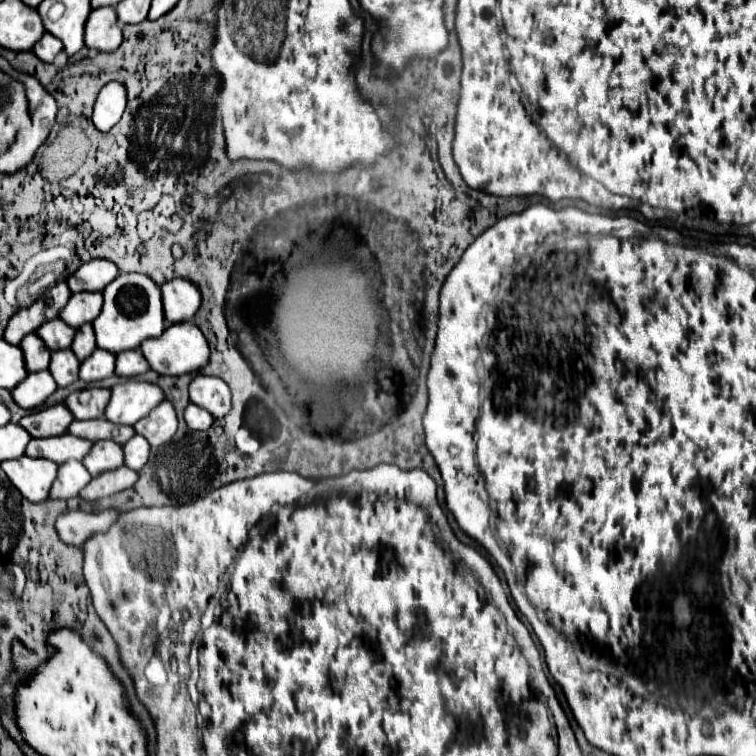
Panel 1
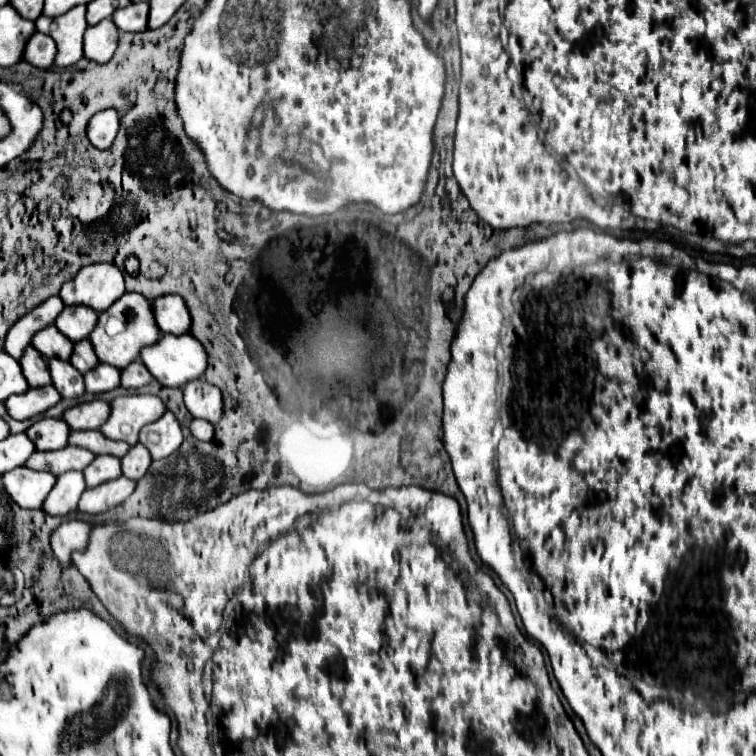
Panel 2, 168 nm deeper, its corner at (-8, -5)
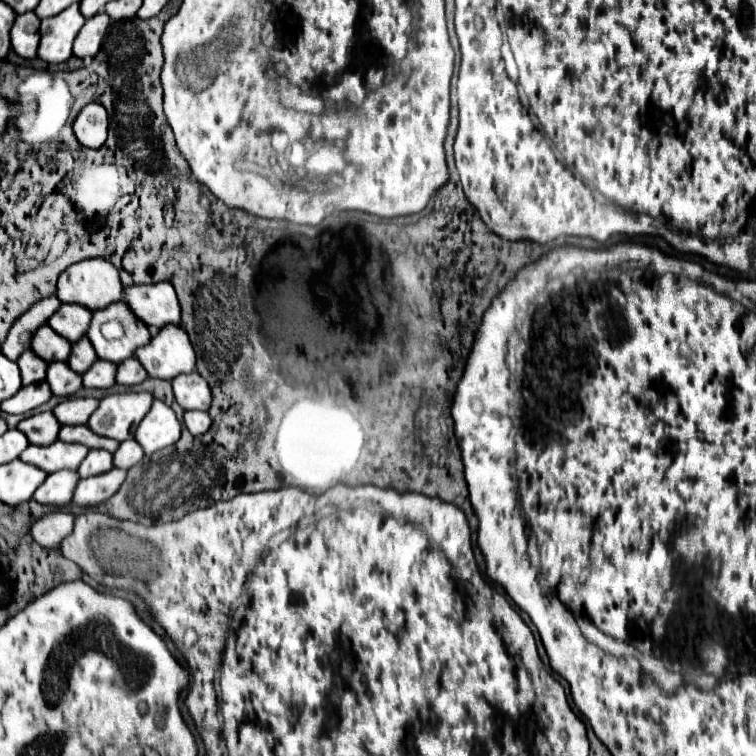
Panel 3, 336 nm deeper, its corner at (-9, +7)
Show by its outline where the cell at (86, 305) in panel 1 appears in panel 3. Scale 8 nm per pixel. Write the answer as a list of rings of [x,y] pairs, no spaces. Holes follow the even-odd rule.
[[[61,304],[47,324],[69,342],[77,342],[81,336],[85,336],[91,324],[91,312],[89,308],[81,308],[81,304]]]

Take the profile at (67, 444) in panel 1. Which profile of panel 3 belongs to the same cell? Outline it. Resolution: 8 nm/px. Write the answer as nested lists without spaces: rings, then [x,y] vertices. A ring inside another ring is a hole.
[[[57,440],[55,444],[49,444],[49,446],[31,444],[19,458],[29,464],[35,464],[37,468],[51,474],[61,468],[77,470],[79,464],[83,462],[83,458],[87,456],[87,452],[89,452],[89,448],[83,444],[71,444],[71,442]]]

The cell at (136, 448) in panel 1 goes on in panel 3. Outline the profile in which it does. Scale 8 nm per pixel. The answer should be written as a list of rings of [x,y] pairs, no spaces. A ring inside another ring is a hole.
[[[125,440],[125,442],[121,442],[121,446],[117,448],[117,452],[113,454],[113,464],[115,464],[117,468],[129,470],[129,468],[133,468],[135,464],[139,464],[143,456],[145,456],[145,452],[143,452],[143,448],[139,446],[137,440]]]

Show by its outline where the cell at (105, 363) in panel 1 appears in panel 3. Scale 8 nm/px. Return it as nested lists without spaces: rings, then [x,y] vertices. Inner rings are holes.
[[[97,360],[85,374],[83,374],[83,386],[87,388],[109,388],[115,384],[117,364],[109,360]]]

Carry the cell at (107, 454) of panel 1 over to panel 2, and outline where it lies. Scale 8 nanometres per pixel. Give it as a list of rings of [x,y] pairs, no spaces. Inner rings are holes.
[[[96,456],[88,468],[84,468],[86,488],[94,488],[108,480],[116,480],[122,476],[120,460],[116,456]]]

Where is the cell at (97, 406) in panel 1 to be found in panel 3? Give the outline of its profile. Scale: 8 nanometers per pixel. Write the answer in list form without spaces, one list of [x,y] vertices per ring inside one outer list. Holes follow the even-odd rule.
[[[67,398],[55,406],[53,414],[61,424],[87,424],[91,412],[97,406],[97,398]]]

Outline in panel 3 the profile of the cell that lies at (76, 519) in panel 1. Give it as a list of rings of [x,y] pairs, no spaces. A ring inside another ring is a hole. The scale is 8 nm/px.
[[[55,512],[39,518],[31,528],[31,536],[43,548],[57,550],[61,540],[73,532],[73,526],[75,526],[75,516],[71,512]]]

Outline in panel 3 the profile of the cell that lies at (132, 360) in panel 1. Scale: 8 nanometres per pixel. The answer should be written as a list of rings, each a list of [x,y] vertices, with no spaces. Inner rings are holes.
[[[127,358],[125,362],[119,364],[117,368],[117,382],[123,386],[133,386],[139,384],[147,378],[147,372],[143,368],[143,364],[137,358]]]

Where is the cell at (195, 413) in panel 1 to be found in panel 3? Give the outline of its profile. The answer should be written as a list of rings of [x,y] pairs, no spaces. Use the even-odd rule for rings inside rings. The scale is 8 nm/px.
[[[191,410],[191,412],[185,412],[185,426],[189,428],[189,432],[193,436],[201,436],[201,434],[205,434],[209,430],[211,418],[209,418],[207,412],[195,412],[195,410]]]

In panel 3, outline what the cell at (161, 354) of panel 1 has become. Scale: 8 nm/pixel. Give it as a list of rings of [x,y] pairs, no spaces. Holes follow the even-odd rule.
[[[177,324],[161,328],[149,344],[137,348],[135,358],[145,366],[151,378],[161,380],[173,380],[179,374],[189,374],[195,370],[197,362],[187,332]]]

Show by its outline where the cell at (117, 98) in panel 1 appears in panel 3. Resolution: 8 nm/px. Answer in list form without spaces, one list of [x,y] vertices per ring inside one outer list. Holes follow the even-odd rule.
[[[91,102],[87,104],[81,114],[77,116],[73,124],[77,140],[85,148],[99,148],[107,140],[107,130],[109,130],[109,116],[103,104]]]

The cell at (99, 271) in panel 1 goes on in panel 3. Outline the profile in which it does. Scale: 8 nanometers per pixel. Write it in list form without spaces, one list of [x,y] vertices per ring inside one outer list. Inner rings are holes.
[[[87,258],[87,260],[75,262],[65,272],[61,272],[57,280],[57,296],[61,302],[81,304],[93,312],[101,310],[113,304],[113,300],[123,298],[123,284],[119,278],[119,270],[105,258]]]

